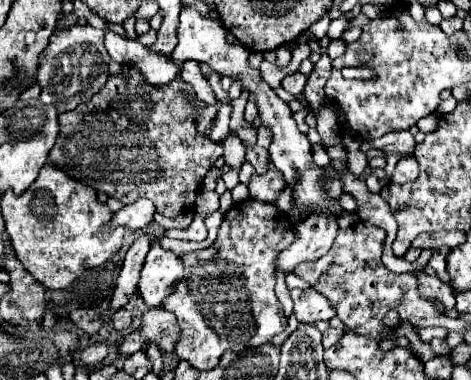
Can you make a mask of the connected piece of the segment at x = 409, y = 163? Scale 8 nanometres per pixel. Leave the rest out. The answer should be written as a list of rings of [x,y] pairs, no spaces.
[[[409,155],[409,157],[405,157],[405,159],[401,159],[401,161],[397,163],[391,181],[397,183],[397,185],[403,185],[403,183],[407,183],[407,181],[417,179],[417,175],[419,175],[419,165],[417,165],[415,157]]]

